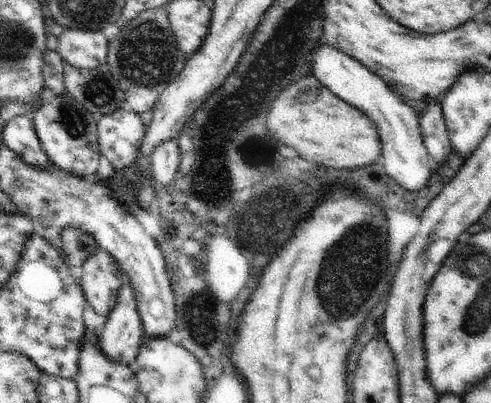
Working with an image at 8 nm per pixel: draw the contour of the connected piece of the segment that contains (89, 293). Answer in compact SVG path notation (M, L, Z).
M99 248L82 265L81 283L89 313L100 322L116 306L124 282L122 266L108 251Z

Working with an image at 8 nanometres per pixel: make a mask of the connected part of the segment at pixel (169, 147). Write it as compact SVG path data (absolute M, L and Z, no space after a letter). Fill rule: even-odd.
M178 138L160 143L152 152L150 160L150 174L155 179L155 184L167 186L173 181L180 163L181 152Z

